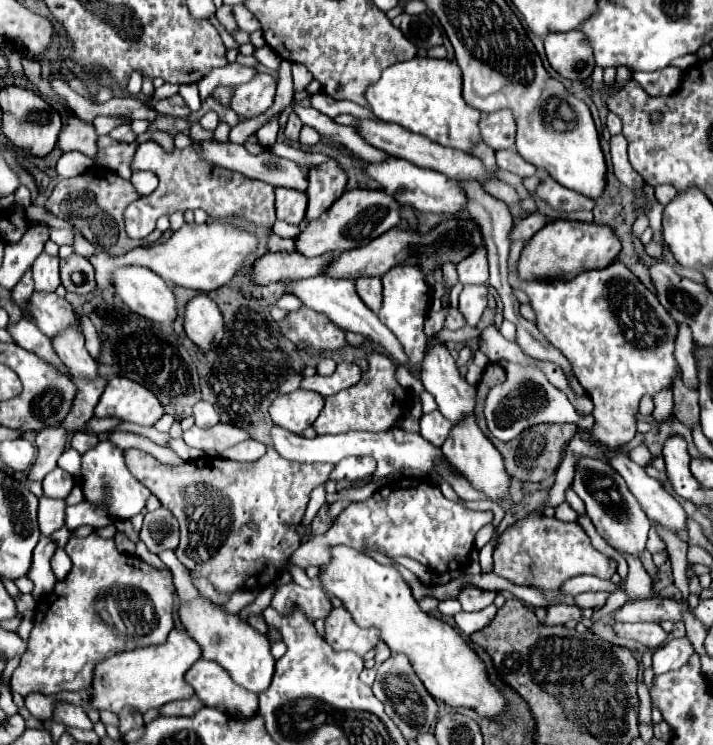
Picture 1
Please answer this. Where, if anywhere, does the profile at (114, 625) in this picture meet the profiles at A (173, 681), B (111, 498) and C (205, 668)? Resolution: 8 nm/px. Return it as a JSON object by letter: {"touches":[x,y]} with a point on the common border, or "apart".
{"A":{"touches":[126,651]},"B":"apart","C":"apart"}

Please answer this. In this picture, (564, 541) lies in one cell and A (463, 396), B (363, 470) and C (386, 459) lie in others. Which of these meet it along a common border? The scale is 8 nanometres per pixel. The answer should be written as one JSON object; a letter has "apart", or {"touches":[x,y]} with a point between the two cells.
{"A":"apart","B":"apart","C":"apart"}

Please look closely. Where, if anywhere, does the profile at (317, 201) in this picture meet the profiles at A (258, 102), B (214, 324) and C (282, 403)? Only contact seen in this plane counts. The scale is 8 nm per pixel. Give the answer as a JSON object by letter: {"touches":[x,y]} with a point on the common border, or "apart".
{"A":"apart","B":"apart","C":"apart"}

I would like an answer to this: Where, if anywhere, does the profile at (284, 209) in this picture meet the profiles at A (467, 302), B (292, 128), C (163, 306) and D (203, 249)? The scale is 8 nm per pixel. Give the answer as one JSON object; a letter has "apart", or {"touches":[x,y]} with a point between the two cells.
{"A":"apart","B":"apart","C":"apart","D":"apart"}

